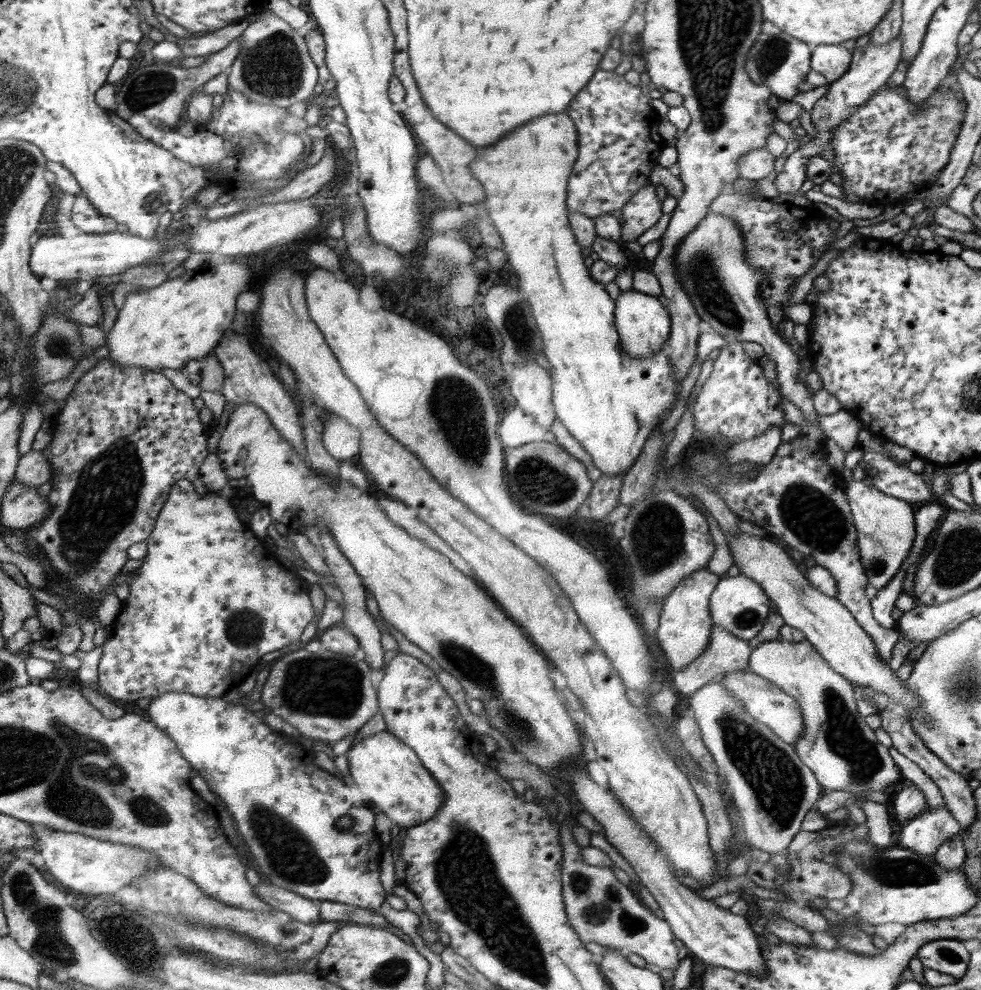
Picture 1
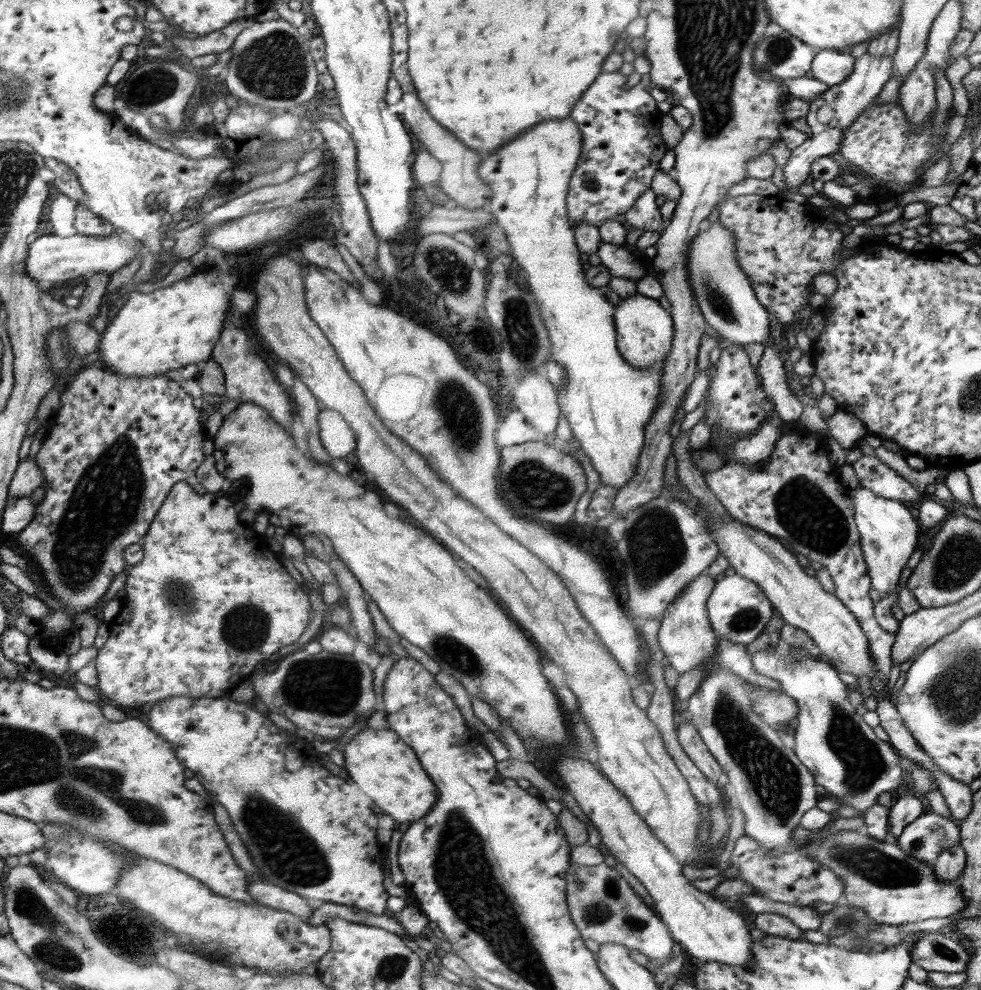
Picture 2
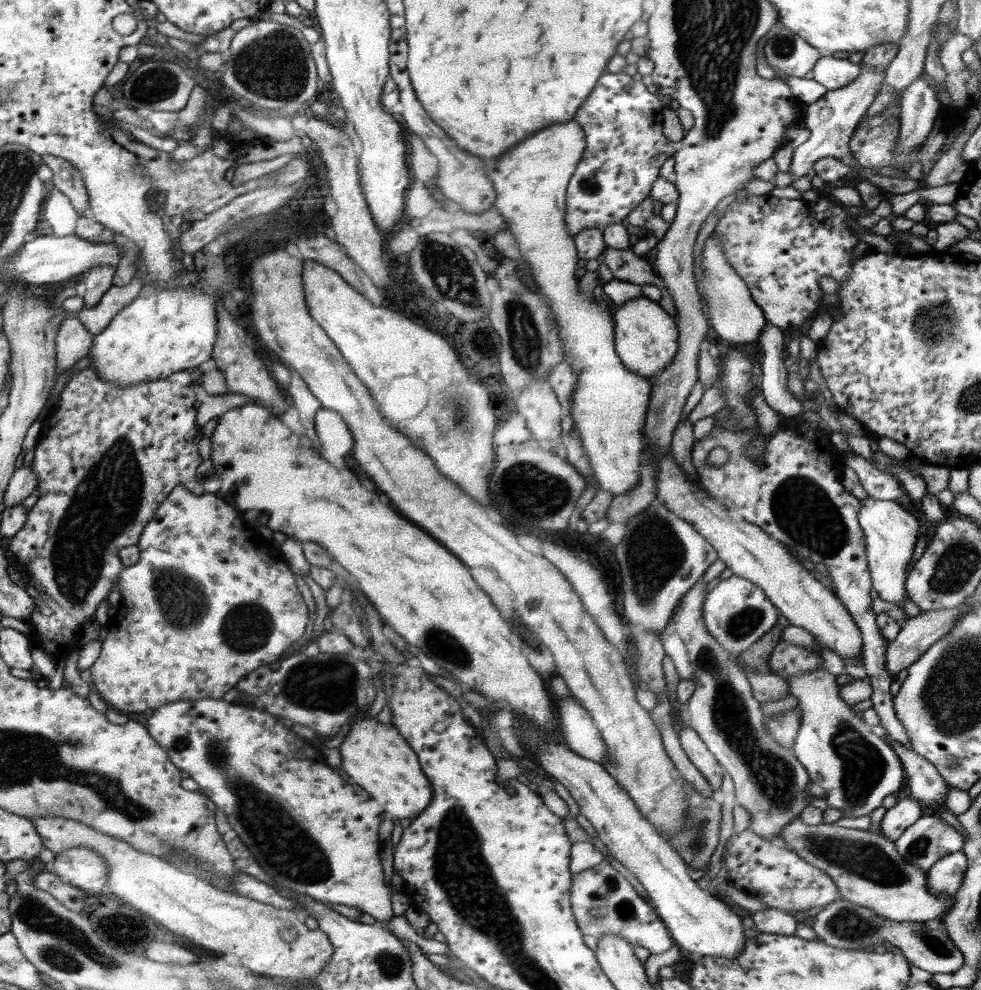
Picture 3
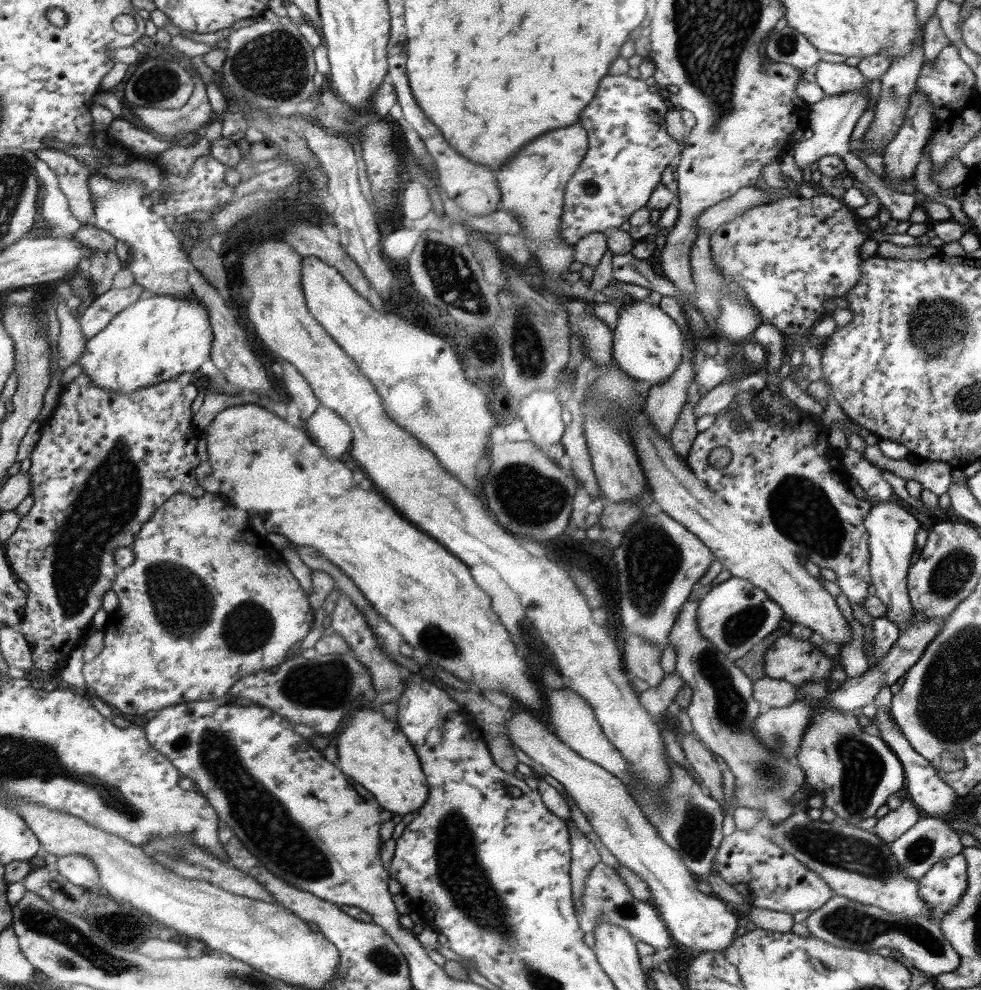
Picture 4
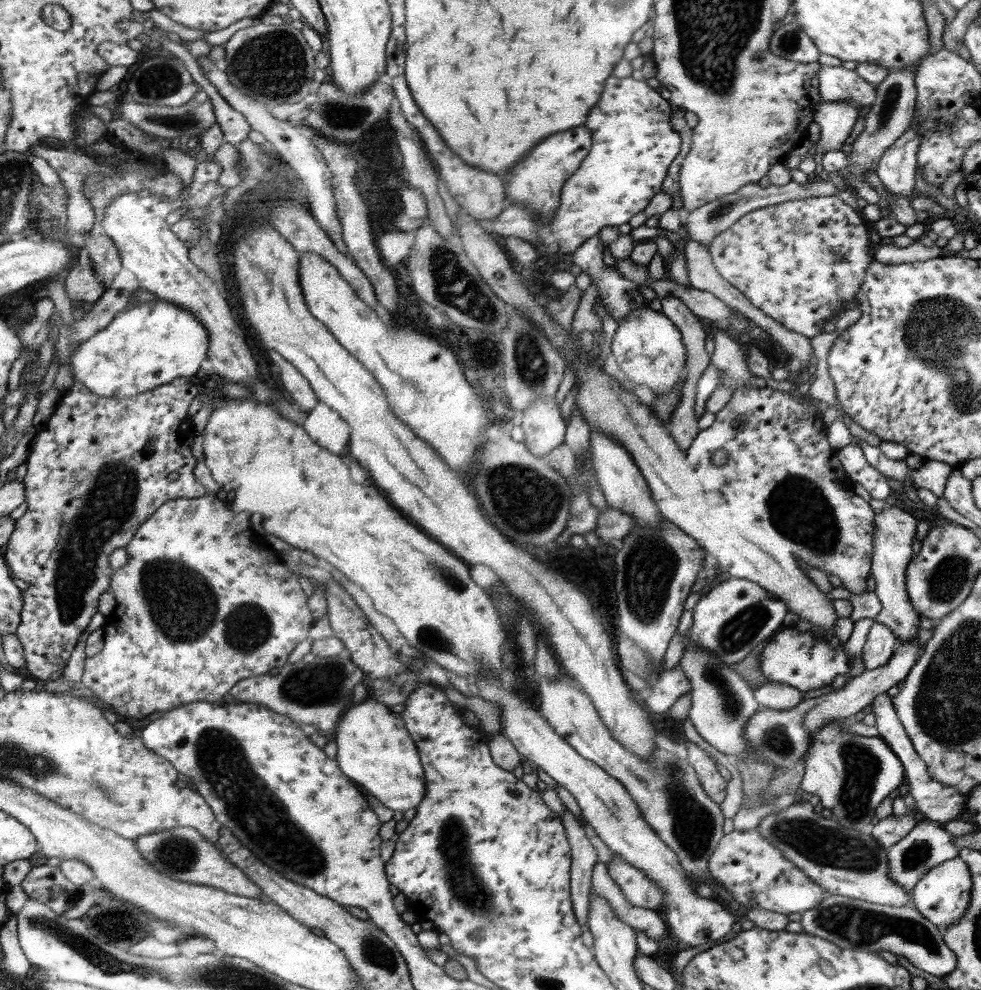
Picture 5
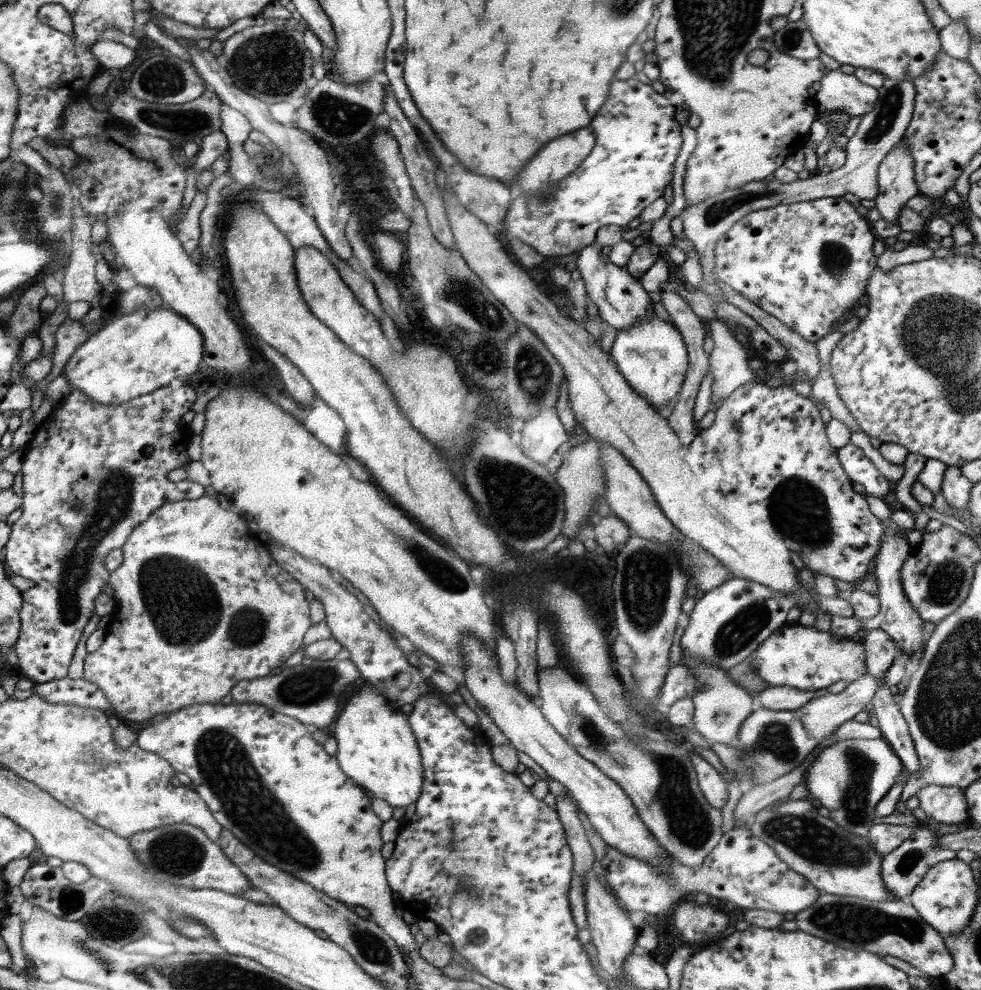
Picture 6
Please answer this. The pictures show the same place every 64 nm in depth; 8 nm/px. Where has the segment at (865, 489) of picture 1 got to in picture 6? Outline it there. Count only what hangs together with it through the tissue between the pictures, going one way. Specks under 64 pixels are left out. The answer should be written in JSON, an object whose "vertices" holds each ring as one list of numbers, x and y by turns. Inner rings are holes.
{"vertices":[[901,509,894,511,887,520,881,520,885,524,885,529,881,545,875,555,876,566,873,571,878,577,877,596,880,599,881,605,878,614,869,619,832,615,831,629,828,632,840,638,852,639,861,628,865,628,865,630,874,630,877,628,878,630,887,632,887,635,904,654,913,655,918,650,923,650,925,645,923,637,924,621,908,601,908,597,902,588,902,581,900,580,900,569,903,567,904,561,914,553,906,537,908,533,914,530,914,519,915,517,912,517,911,514]]}

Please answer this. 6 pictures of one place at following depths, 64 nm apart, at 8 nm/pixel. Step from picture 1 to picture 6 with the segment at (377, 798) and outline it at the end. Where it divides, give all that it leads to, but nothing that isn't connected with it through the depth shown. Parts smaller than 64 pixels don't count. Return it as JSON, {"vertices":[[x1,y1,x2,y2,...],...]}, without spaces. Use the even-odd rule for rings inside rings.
{"vertices":[[369,683,357,684,358,692,338,713,334,738,338,740,336,760,357,785,373,792,373,797,388,802,392,808,407,808,420,796,423,766,420,749,404,713,389,703]]}

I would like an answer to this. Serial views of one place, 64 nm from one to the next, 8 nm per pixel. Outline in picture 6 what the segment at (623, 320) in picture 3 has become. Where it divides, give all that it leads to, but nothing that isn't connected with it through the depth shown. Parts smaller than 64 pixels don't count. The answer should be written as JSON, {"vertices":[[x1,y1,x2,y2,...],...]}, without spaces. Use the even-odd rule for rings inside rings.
{"vertices":[[655,313,649,314,644,321,618,332,609,355,635,394,659,412,666,414,670,411,688,369,683,337,672,324,664,322]]}

